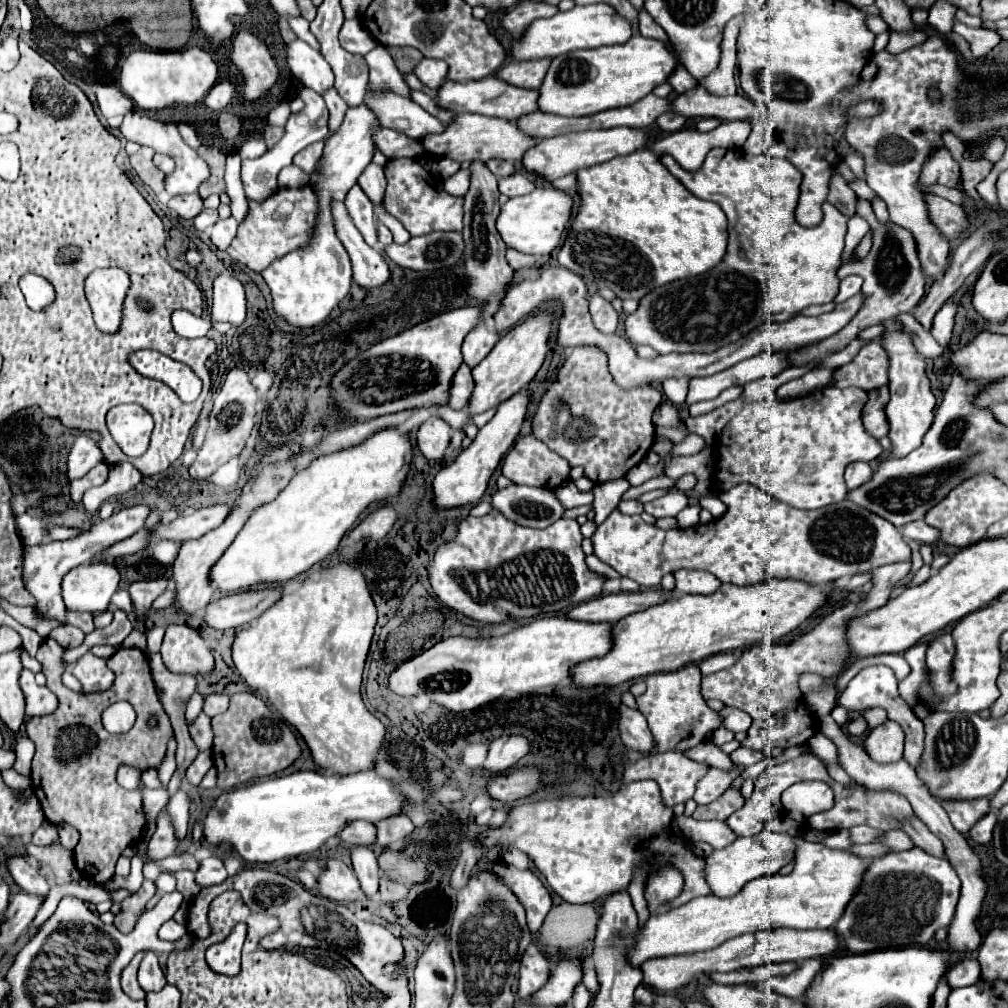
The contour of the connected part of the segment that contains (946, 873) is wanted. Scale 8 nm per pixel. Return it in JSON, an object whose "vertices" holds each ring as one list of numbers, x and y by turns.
{"vertices":[[918,847,900,853,888,853,884,857,870,859,870,867,862,875,862,883,854,893,854,899,846,905,842,919,834,925,842,947,850,953,868,953,880,949,902,949,910,945,926,945,934,933,948,927,954,919,954,909,960,895,960,879,946,859,934,857]]}

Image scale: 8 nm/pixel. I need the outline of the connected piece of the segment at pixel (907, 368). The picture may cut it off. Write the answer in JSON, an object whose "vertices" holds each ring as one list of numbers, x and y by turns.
{"vertices":[[896,321,886,323,886,333,882,345,888,351,890,357,890,401,886,405,886,419,890,423,888,437,892,441,890,449,890,459,902,459,910,451,914,451,920,443,924,433,930,429,930,423,934,419,934,405,936,397,930,391,930,379,926,375,926,361,924,357,916,355,916,349,906,333,900,331]]}

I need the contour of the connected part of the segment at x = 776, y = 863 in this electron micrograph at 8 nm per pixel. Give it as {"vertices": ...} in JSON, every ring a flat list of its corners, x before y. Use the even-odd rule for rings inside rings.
{"vertices":[[764,829,758,835,752,837,738,837,734,843,730,843,724,849,714,849,706,857,704,867,704,879,716,897,730,897,742,889,744,883,766,877,772,873,778,873,780,867,784,867,794,857,794,843,790,835,780,835]]}

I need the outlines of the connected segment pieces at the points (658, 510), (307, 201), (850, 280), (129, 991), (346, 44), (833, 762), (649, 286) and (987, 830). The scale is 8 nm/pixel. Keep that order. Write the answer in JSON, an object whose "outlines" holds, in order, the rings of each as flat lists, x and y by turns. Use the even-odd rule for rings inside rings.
{"outlines":[[[674,489,674,491,670,491,670,493,666,493,664,497,658,497,658,499,650,501,650,503,646,503,646,505,644,505,644,511,650,513,650,515,654,515,656,519,658,519,658,517,674,517,674,515,678,515,686,505,688,505,688,497,686,497,684,493,680,493,680,491]],[[308,185,298,189,278,189,274,195,270,195,270,199,264,199,262,203,248,199,248,213,238,225,238,233,228,247,228,255,252,271,264,271,272,261,306,245,314,227,314,217,316,195]],[[858,275,846,277,846,279,840,283,840,293,836,295,834,303,842,303,842,301,850,299,850,297,856,295,860,289,862,289,862,277,858,277]],[[144,951,142,953,138,953,132,961,130,961,130,965,122,971,122,989,124,989,124,993,128,995,128,997,132,997,132,999,144,999,144,989,138,985,138,981,136,981,136,973,138,973,138,965,140,965,140,961,142,961,142,957,144,957]],[[352,19,350,23,342,25,340,43,348,53,358,53,358,55,366,55,378,45,376,39,372,43,372,35,366,31,366,27,358,19]],[[814,733,808,741,808,747,822,759,826,761,828,765,828,773,836,779,836,781,842,781,842,783,850,783,850,777,846,775,846,771,842,771,840,763,838,763,838,751,836,751,836,745,834,741,830,741,824,733]],[[640,147,638,151,634,151,634,155,626,155,626,157,614,157,612,161,606,161,602,165,594,165,594,167,586,167,586,169,580,169,576,171,578,175,578,193,580,193,580,207,576,211,576,217,566,233,566,239,564,239,564,245,562,249,558,251,558,263,574,273,578,273,582,279,586,281,592,281,596,283,598,287,608,287,612,289,620,299,640,299,644,297,646,293,650,293,652,289,660,287,660,285,666,285,674,279,684,279,684,277,694,277,694,275,700,275,708,269,712,269,714,265,718,265,726,253,726,237,728,237,728,231,726,231,726,215,720,211,718,205,714,205,712,201,702,201,698,197,694,197,674,175,670,175,670,171,662,165,660,157,650,151,648,147]],[[990,811,988,815,984,815,984,817,970,829,970,839,972,839,976,845,988,845,990,839,992,839,994,823,996,823,996,813]]]}

